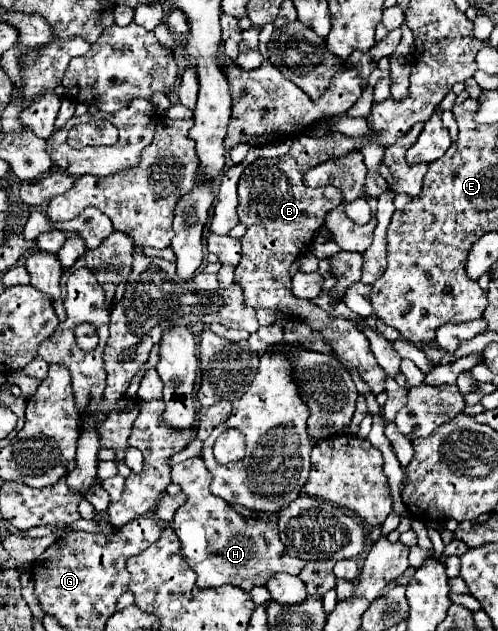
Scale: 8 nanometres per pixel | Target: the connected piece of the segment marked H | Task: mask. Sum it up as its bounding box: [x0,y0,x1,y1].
[170,457,304,591]

